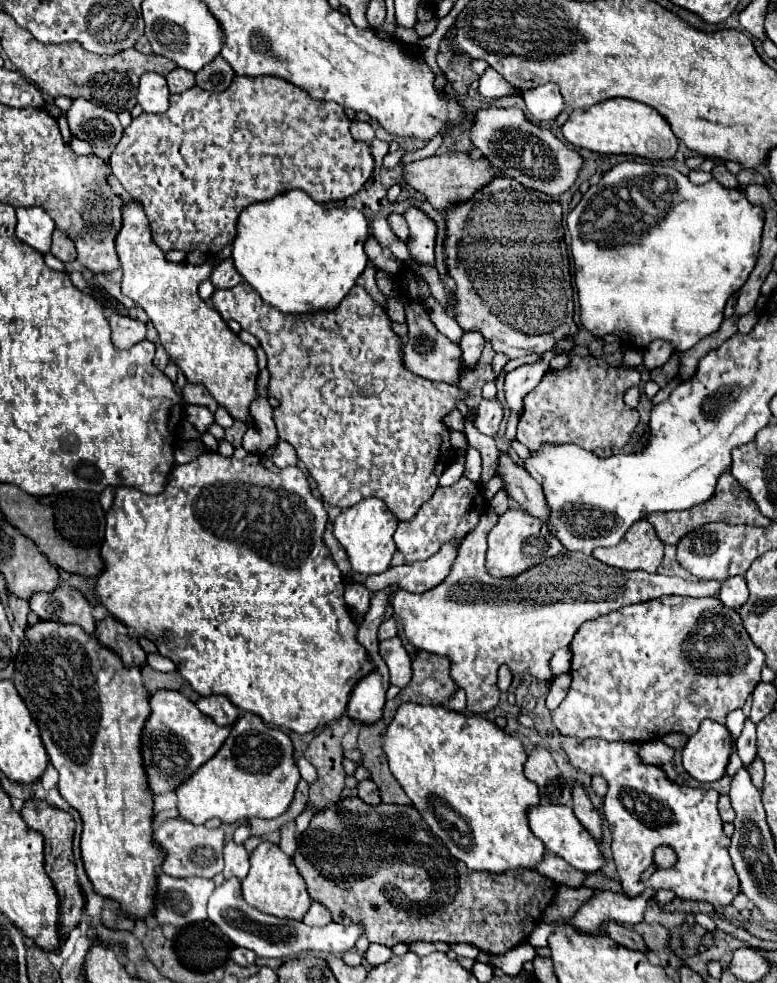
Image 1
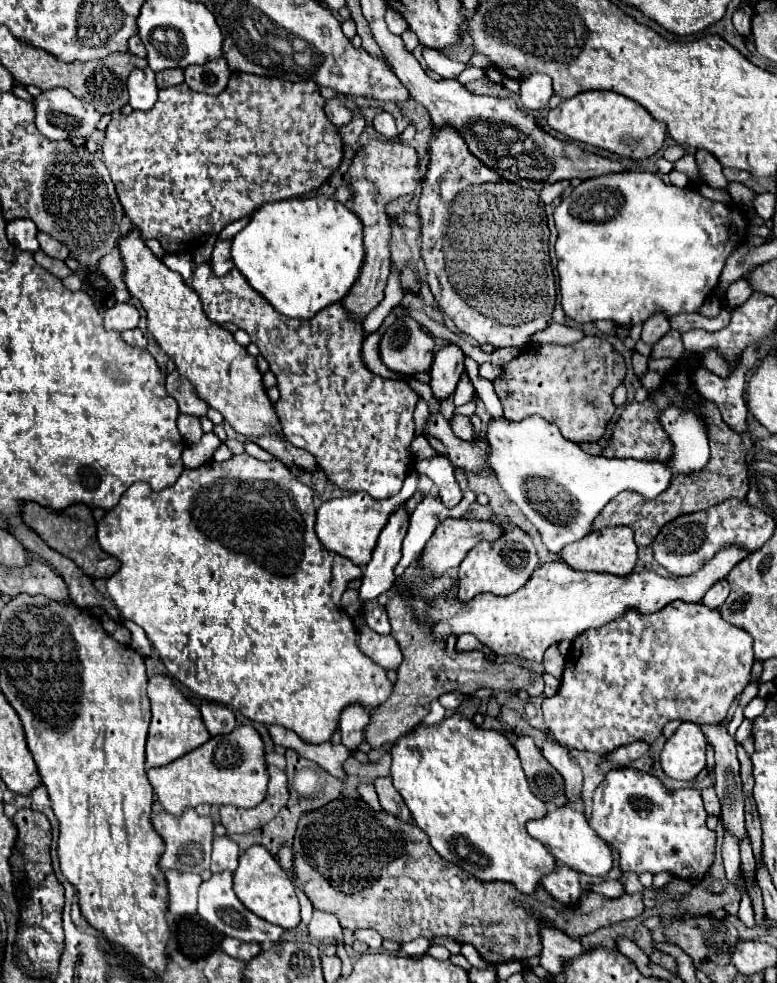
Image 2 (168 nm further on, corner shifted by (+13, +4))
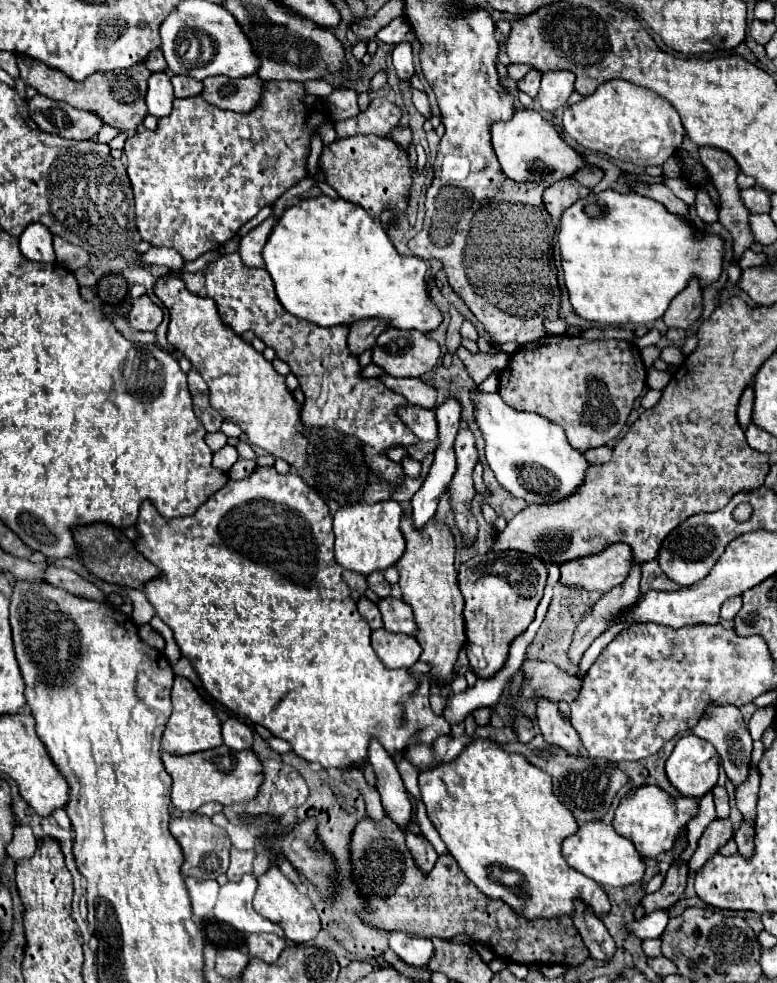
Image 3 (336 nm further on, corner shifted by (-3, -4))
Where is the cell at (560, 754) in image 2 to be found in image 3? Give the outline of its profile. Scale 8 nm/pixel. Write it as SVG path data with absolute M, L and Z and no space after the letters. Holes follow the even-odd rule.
M536 700L536 724L542 730L542 736L554 744L560 746L562 750L566 750L568 754L576 756L580 754L582 742L576 734L576 730L572 728L568 716L564 716L558 710L558 704L552 700Z

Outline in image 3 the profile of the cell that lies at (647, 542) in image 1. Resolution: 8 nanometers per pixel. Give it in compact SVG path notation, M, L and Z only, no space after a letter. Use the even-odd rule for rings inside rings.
M612 544L600 554L564 562L560 566L560 584L588 592L610 592L626 580L632 562L630 546Z

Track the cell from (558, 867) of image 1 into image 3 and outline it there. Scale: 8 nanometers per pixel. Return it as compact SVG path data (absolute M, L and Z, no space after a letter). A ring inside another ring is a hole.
M582 902L576 904L574 924L594 960L610 960L614 956L616 944L614 944L610 932L602 924L602 920L598 916L594 916Z

